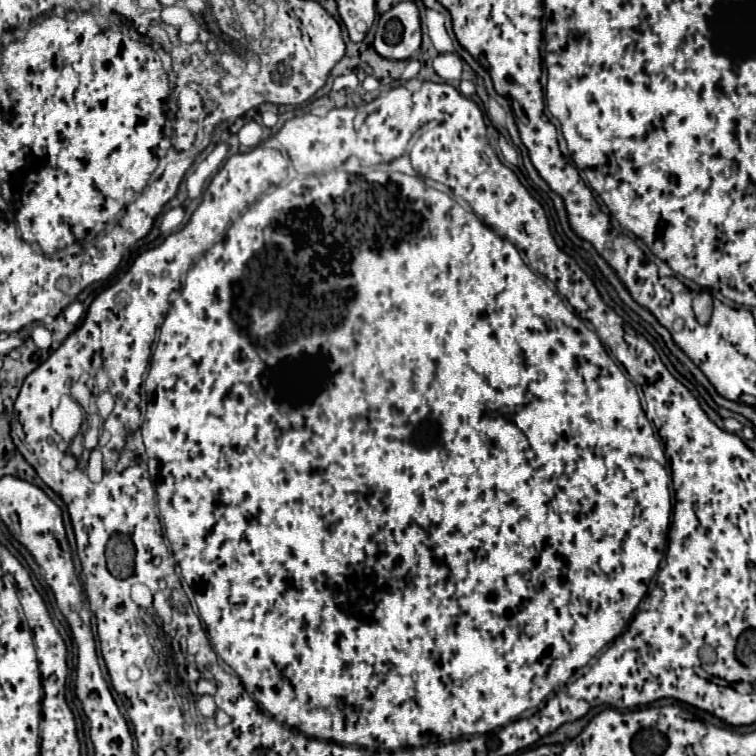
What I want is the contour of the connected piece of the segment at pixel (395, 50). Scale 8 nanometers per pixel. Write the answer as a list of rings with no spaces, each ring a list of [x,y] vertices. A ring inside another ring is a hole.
[[[403,1],[383,13],[377,23],[373,47],[385,59],[411,59],[411,55],[421,47],[421,21],[417,5]]]

